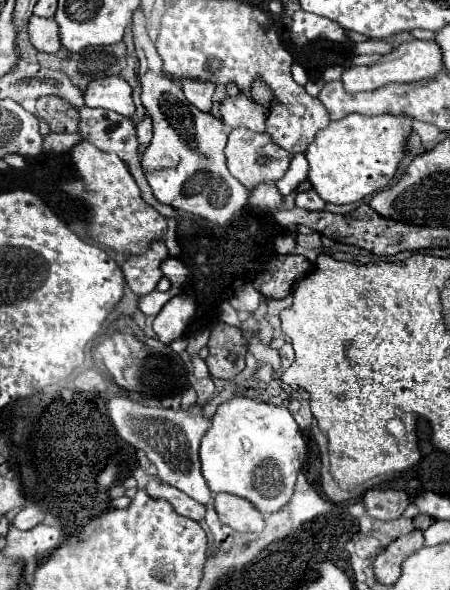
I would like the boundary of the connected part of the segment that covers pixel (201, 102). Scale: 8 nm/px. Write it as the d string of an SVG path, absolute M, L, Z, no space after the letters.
M185 79L183 85L183 93L185 93L185 99L195 105L199 111L205 111L209 113L211 111L211 97L213 97L213 91L215 91L215 85L213 83L189 83L189 79Z

